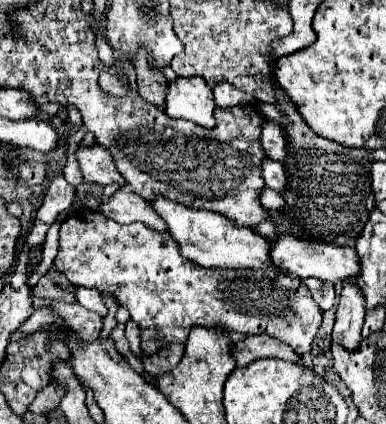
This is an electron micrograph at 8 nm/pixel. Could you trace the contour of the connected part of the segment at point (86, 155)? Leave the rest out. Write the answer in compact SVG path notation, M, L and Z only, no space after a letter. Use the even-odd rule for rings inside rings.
M96 144L92 148L80 148L76 156L84 180L94 182L98 186L108 186L108 184L118 184L120 188L126 186L126 180L116 170L112 156L102 146Z

